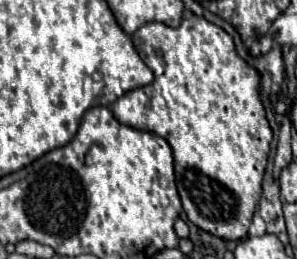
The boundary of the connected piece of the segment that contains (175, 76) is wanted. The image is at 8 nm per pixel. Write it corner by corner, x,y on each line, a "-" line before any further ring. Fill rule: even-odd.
189,16
181,22
179,28
171,28
171,26
161,24
161,22
149,22
133,34
133,44
135,44
141,60
153,70
155,80
153,80
153,84
129,90
121,98
117,98
117,102
113,104
115,118
125,126
133,126
137,130
149,130
149,132
153,132
153,134
157,134
157,136
161,136
169,142
169,146
173,148
175,178
177,178
177,190
179,190
179,196
181,196
181,202
183,202
183,210
187,212
187,218
197,228
201,228
201,230
205,230
213,236
219,236
223,240
243,240
243,238
247,238
247,232
249,232
249,226
251,226
251,220
253,220
253,212
255,212
257,202
263,194
263,184
261,182
263,182
263,174
265,174
265,166
267,166
267,158
269,158
269,150
271,150
271,138
273,138
271,126
265,118
265,108
263,108
263,102
261,102
261,94
259,94
259,80
261,80
259,72
253,66
249,66
243,58
239,58
233,38
223,28
207,22
203,16
-
157,48
163,50
163,58
155,56

